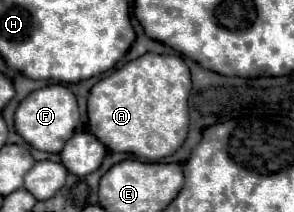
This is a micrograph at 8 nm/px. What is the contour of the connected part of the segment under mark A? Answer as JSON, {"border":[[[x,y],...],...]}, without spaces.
{"border":[[[146,53],[100,79],[88,97],[88,129],[108,149],[132,153],[144,161],[172,155],[186,139],[190,71],[178,55]]]}

